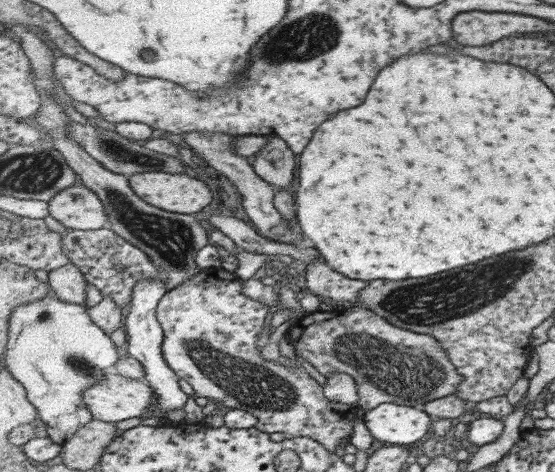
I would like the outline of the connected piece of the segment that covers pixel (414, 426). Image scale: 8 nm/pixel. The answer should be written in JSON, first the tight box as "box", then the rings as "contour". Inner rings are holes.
{"box":[362,403,434,449],"contour":[[[382,403],[365,411],[362,420],[372,439],[414,449],[434,425],[432,415],[422,408],[395,403]]]}

